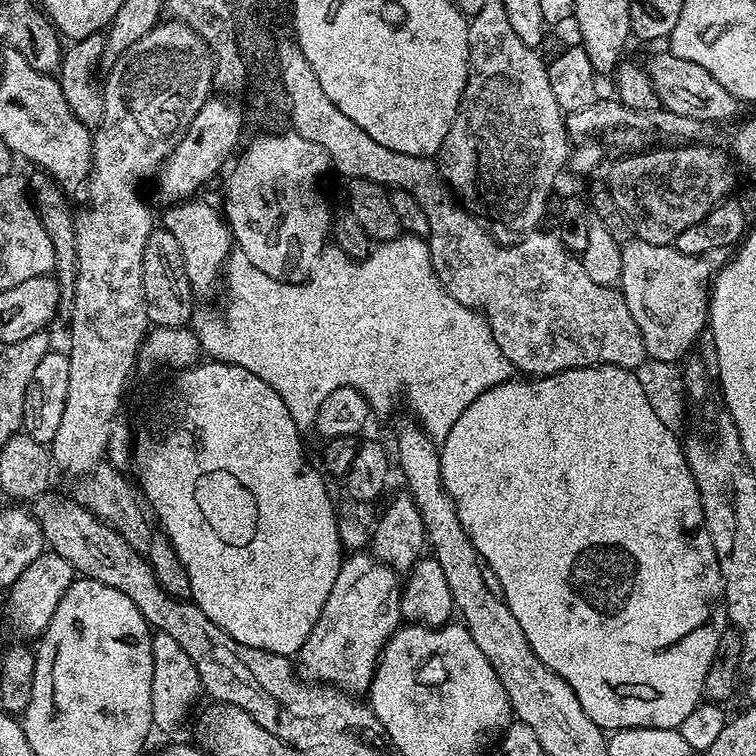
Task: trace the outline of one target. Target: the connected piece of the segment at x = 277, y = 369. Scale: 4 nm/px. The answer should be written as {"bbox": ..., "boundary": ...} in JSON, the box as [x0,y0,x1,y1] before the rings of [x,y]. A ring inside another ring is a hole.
{"bbox":[190,234,513,442],"boundary":[[[401,234],[395,240],[377,243],[364,260],[352,260],[343,253],[342,249],[335,246],[321,247],[319,252],[320,257],[317,258],[312,273],[301,284],[283,284],[285,282],[283,279],[265,276],[258,270],[258,266],[250,262],[250,258],[246,258],[241,248],[233,247],[228,253],[228,260],[224,263],[222,273],[224,309],[221,312],[197,311],[192,318],[190,327],[198,338],[201,353],[212,360],[221,360],[223,364],[246,366],[250,374],[258,374],[258,378],[262,378],[262,382],[269,384],[280,395],[282,402],[286,402],[290,414],[298,422],[311,421],[315,417],[318,406],[326,398],[326,394],[339,388],[353,388],[361,392],[373,413],[390,411],[392,403],[396,400],[396,392],[404,392],[409,406],[412,407],[411,415],[436,442],[443,442],[448,437],[454,422],[462,418],[462,410],[466,410],[466,406],[470,406],[470,402],[474,402],[478,394],[490,390],[496,384],[505,384],[507,380],[513,379],[512,363],[502,354],[502,350],[498,350],[498,342],[494,340],[491,326],[476,309],[462,306],[454,298],[450,298],[450,294],[440,285],[440,280],[432,269],[432,259],[428,253],[427,243],[421,237]],[[435,382],[438,382],[438,390],[433,397],[428,393],[433,390]]]}

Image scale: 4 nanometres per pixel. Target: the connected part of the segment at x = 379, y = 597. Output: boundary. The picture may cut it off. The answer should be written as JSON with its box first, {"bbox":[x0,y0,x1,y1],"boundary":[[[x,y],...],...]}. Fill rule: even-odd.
{"bbox":[298,551,402,694],"boundary":[[[353,551],[341,563],[338,578],[334,578],[334,586],[330,586],[330,598],[326,598],[318,622],[314,622],[306,642],[300,647],[298,668],[303,679],[323,682],[349,694],[367,693],[381,652],[401,627],[401,591],[402,580],[396,569],[380,563],[367,551]]]}

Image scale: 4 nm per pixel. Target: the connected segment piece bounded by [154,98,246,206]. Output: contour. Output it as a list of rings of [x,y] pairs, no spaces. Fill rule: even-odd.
[[[209,98],[204,103],[204,108],[196,115],[194,122],[190,122],[188,133],[182,138],[182,142],[178,142],[178,146],[161,164],[160,171],[154,180],[161,205],[176,204],[195,197],[199,193],[196,191],[203,184],[210,183],[215,178],[216,171],[224,163],[227,165],[233,159],[234,153],[237,151],[236,143],[240,140],[240,131],[244,128],[244,120],[246,124],[246,116],[242,108],[242,113],[240,113],[239,106],[228,101],[231,99],[216,99]]]

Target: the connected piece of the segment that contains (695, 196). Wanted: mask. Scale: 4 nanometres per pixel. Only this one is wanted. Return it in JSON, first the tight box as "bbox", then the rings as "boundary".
{"bbox":[607,146,738,245],"boundary":[[[660,146],[657,152],[636,152],[607,165],[610,198],[631,222],[635,239],[675,245],[682,230],[702,222],[717,204],[733,195],[738,165],[731,155],[723,147],[692,147],[696,146]]]}

